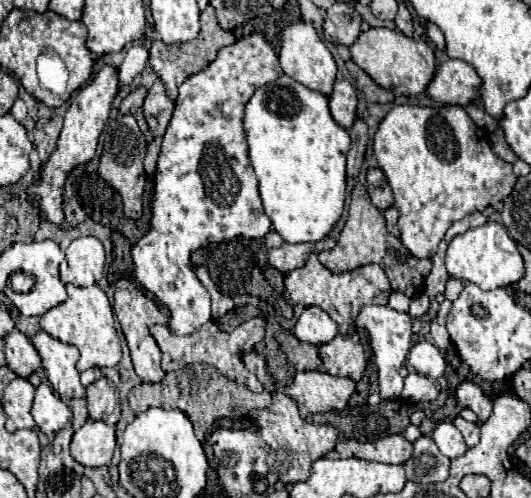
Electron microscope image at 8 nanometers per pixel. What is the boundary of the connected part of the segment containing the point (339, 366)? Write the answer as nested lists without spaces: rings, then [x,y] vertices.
[[[336,335],[330,343],[320,345],[320,357],[330,375],[350,377],[354,381],[360,381],[364,375],[366,355],[358,335],[352,335],[350,339]]]

